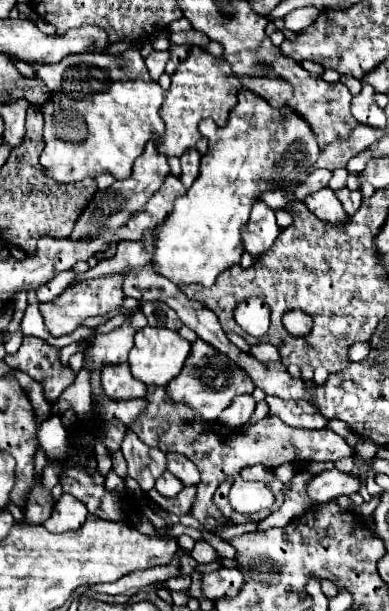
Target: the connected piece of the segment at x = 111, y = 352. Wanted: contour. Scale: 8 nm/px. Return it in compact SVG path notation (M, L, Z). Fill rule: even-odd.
M121 308L123 316L127 316L125 324L115 328L109 334L99 334L85 350L85 364L91 362L91 392L95 394L95 386L99 386L99 370L107 364L121 364L127 362L127 354L133 346L133 336L139 328L147 324L147 318L139 308Z

